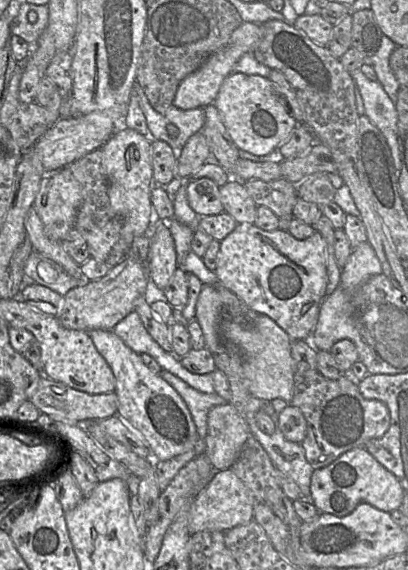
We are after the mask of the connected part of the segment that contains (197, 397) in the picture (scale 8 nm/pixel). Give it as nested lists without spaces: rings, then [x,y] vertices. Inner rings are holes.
[[[162,370],[159,376],[182,397],[191,413],[200,439],[205,439],[207,436],[208,411],[216,405],[229,404],[229,401],[215,392],[207,394],[197,391],[168,371]]]

